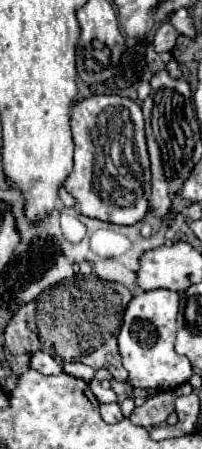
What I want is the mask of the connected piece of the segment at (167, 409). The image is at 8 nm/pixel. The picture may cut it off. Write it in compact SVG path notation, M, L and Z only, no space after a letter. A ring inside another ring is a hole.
M162 392L158 396L152 396L142 406L134 408L134 412L128 416L128 420L142 428L160 426L174 412L174 398L176 398L174 392Z

